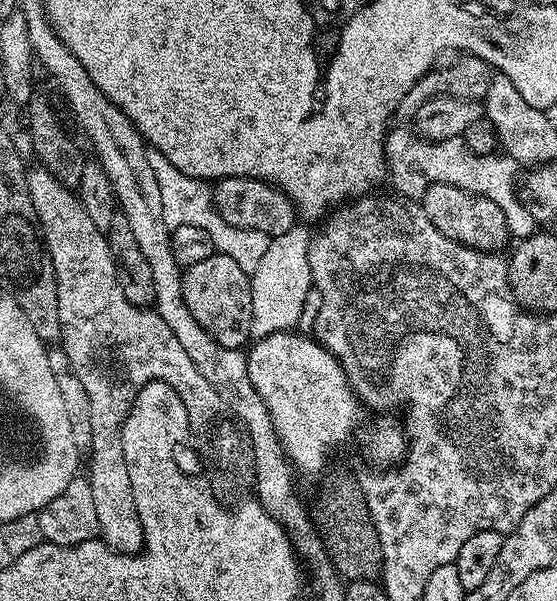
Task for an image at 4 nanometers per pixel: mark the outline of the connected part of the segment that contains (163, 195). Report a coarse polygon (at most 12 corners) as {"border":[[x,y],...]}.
{"border":[[158,150],[146,155],[167,226],[202,228],[246,274],[271,238],[216,212],[211,187]]}

